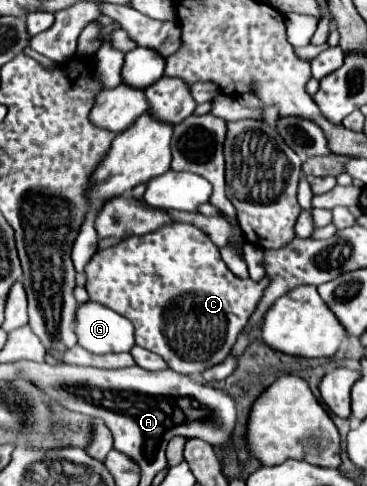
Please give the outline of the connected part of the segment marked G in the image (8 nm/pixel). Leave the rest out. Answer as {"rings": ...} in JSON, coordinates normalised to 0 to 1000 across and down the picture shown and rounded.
{"rings":[[[262,619],[213,628],[202,685],[213,710],[245,726],[327,726],[365,710],[360,665]]]}

